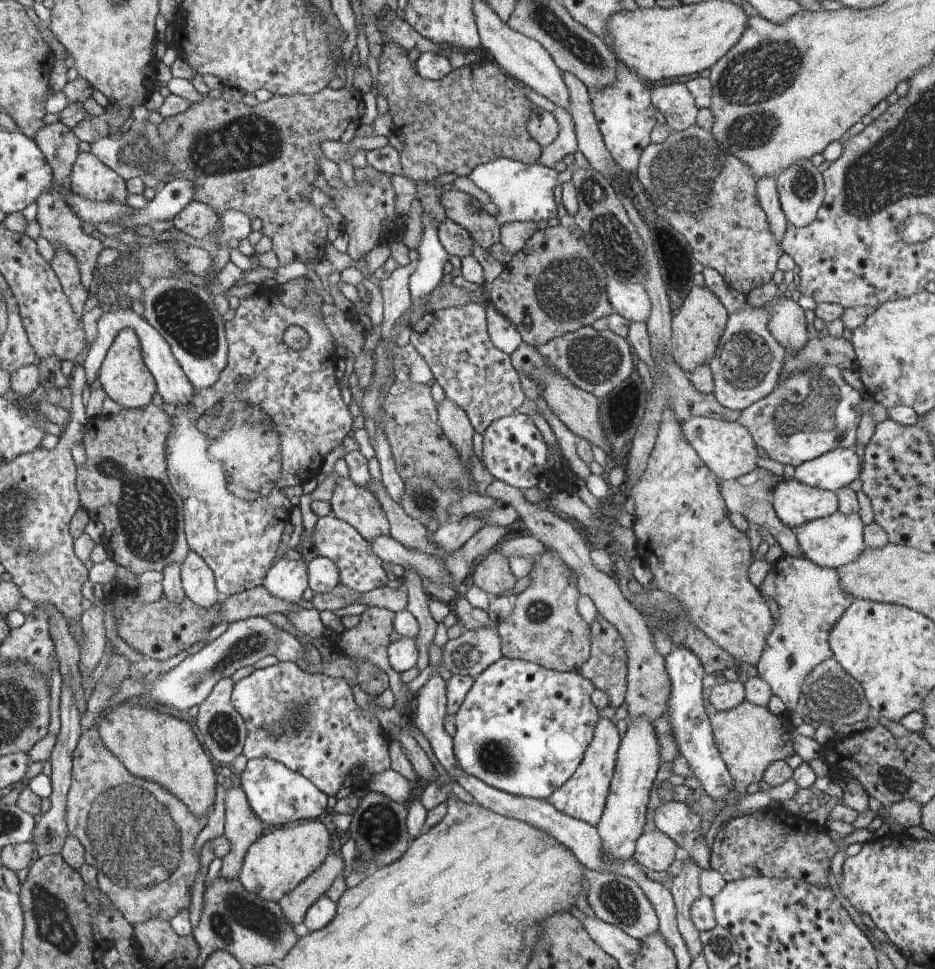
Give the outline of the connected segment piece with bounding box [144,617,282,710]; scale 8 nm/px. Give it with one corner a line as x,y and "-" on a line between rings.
250,617
232,621
228,629
213,642
204,646
195,655
187,656
180,664
167,674
156,680
148,693
148,700
155,699
158,704
172,706
176,710
188,710
192,706
200,706
210,691
222,680
231,677
236,670
244,666
252,666
258,660
274,655
279,643
282,629
274,625
266,617

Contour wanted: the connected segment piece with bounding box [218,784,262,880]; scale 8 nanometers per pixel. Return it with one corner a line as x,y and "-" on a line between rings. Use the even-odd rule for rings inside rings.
238,784
227,790
225,798
225,835
231,842
230,852
222,858
218,877
228,880
239,878
244,855
250,845
262,836
262,826
257,814
251,809
246,793

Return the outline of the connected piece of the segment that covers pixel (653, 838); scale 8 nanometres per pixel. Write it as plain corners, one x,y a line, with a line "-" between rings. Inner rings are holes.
655,830
641,836
632,857
640,866
648,870
664,872
674,865
681,854
679,846
672,838

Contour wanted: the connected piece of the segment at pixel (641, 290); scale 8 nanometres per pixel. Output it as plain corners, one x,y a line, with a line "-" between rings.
610,279
610,302
614,312
631,323
646,322
651,315
652,303
646,289
641,284
624,284

